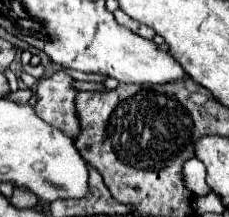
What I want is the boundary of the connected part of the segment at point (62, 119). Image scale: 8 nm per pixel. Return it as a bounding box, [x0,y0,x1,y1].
[34,70,80,140]

